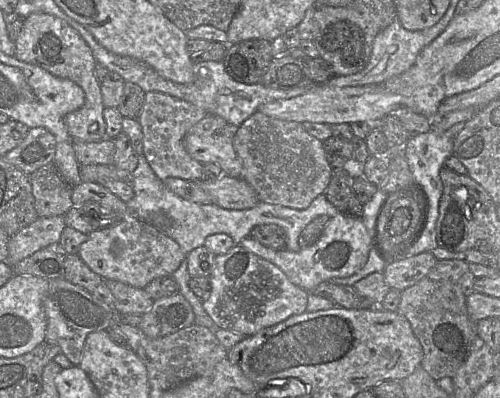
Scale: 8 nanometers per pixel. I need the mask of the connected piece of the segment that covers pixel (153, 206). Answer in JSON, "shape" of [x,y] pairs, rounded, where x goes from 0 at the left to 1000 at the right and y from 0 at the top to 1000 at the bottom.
{"shape":[[[288,389],[276,394],[276,415],[262,435],[260,462],[268,477],[268,492],[252,510],[258,538],[286,555],[298,545],[296,538],[330,540],[330,570],[316,578],[352,606],[372,641],[386,626],[406,618],[412,595],[418,590],[450,585],[466,601],[470,613],[478,613],[486,598],[498,595],[510,568],[528,563],[550,563],[562,570],[570,583],[572,626],[592,633],[602,626],[596,613],[596,595],[624,553],[640,540],[664,548],[676,535],[674,525],[656,508],[646,487],[634,492],[606,528],[530,508],[518,508],[512,518],[486,528],[462,528],[442,523],[430,513],[382,508],[340,480],[326,455],[310,440]]]}

